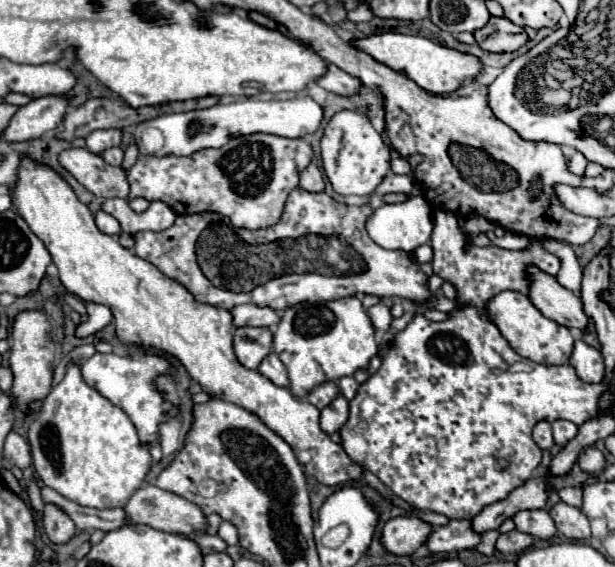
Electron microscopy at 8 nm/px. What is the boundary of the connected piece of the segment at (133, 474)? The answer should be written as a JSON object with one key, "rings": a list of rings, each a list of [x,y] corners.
{"rings":[[[70,364],[66,368],[64,380],[44,398],[38,418],[34,418],[28,428],[28,444],[34,468],[42,482],[68,500],[90,508],[122,508],[128,498],[144,484],[152,466],[150,444],[140,442],[136,426],[122,408],[114,406],[98,390],[82,380],[78,364]]]}

